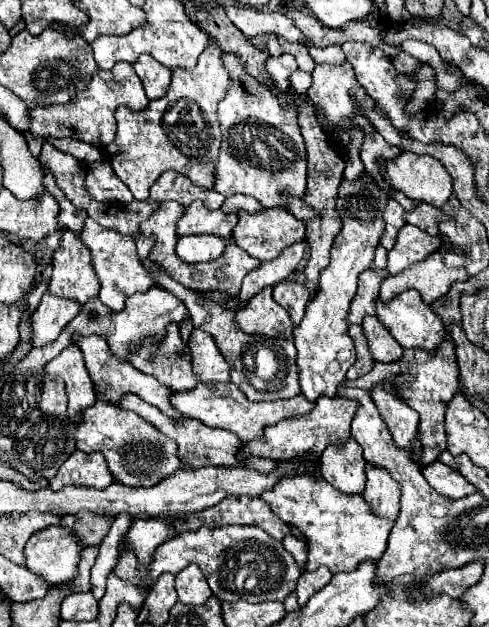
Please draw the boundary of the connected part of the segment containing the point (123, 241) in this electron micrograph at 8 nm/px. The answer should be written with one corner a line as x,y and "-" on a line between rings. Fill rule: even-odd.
85,218
85,226
81,230
81,240
83,244
91,250
93,254
93,268
97,272
97,278
101,282
101,290
99,290
99,300
109,306
113,312
121,312
121,308
125,308
125,300
135,294
135,292
147,292
153,284
151,276
143,270
143,264
137,256
135,250
135,240
131,236
123,236
119,232
107,230
103,226
99,226
95,220

